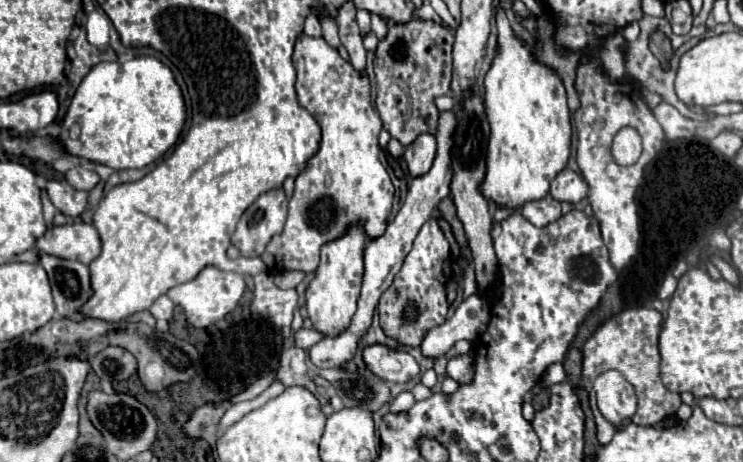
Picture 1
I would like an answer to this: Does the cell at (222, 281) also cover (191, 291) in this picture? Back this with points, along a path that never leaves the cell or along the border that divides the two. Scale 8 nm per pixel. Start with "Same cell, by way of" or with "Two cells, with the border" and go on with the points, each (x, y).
Same cell, by way of (207, 290)

